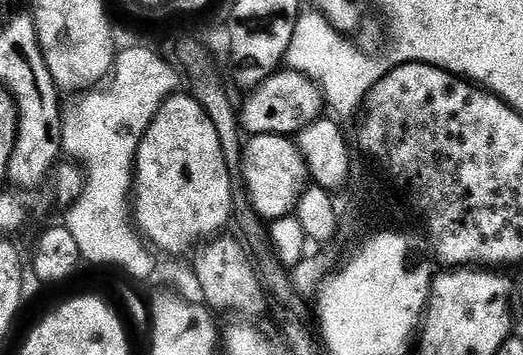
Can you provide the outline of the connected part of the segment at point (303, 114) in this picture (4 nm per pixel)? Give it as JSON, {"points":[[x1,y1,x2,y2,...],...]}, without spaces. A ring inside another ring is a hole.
{"points":[[280,69,263,83,250,90,238,110,241,130,248,136,259,134,295,135,322,114,323,98,320,89,309,77,290,69]]}

